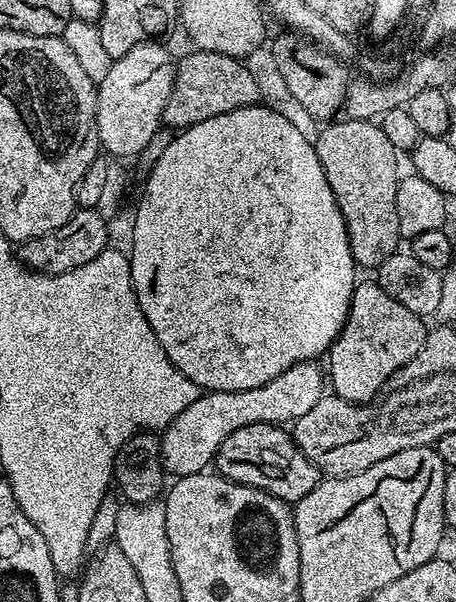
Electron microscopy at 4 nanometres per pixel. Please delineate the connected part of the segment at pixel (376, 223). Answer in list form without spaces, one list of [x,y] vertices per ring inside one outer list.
[[[342,117],[337,122],[325,124],[324,129],[330,135],[338,131],[338,127],[346,131],[342,139],[342,147],[334,151],[329,159],[326,153],[320,154],[320,165],[324,165],[324,175],[328,177],[328,185],[336,197],[336,205],[340,205],[340,213],[344,217],[344,225],[351,242],[352,257],[359,268],[376,269],[388,257],[396,253],[393,243],[403,242],[400,233],[400,217],[396,217],[396,189],[400,172],[398,159],[400,153],[384,137],[381,126],[368,119],[351,119]]]

